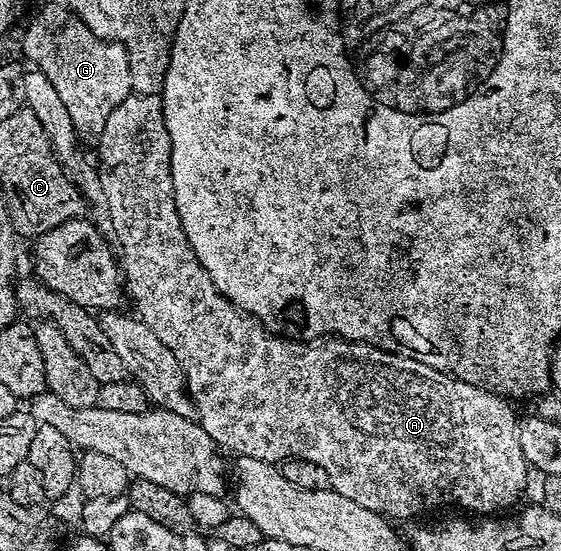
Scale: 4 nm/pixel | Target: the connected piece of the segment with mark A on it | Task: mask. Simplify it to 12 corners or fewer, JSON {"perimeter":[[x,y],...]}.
{"perimeter":[[157,94],[99,138],[136,315],[222,449],[386,518],[505,512],[508,403],[242,314]]}

